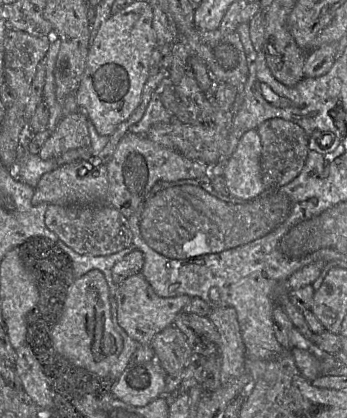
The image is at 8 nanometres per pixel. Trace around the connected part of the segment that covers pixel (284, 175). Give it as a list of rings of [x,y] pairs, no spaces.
[[[273,118],[257,128],[261,140],[261,176],[265,188],[278,188],[295,179],[302,171],[308,152],[308,136],[297,124]]]

